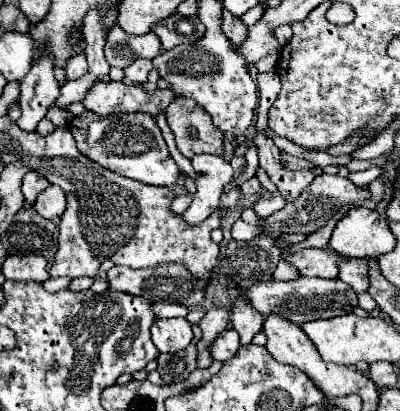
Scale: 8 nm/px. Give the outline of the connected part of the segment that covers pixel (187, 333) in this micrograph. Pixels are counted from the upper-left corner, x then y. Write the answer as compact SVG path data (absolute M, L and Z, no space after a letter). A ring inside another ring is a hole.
M159 318L151 326L151 340L159 352L177 352L189 346L193 338L187 318Z

